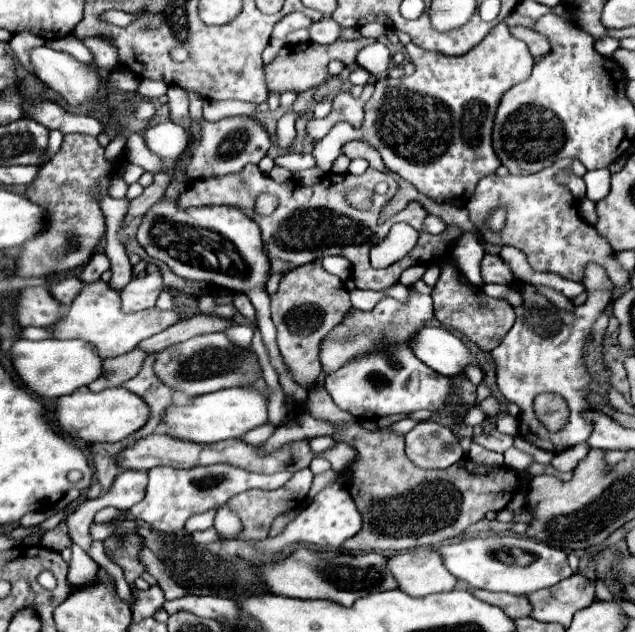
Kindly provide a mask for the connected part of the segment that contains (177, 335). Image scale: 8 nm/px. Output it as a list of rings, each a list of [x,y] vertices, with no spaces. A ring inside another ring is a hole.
[[[196,314],[192,318],[178,322],[178,324],[172,324],[172,328],[166,328],[164,332],[158,332],[156,336],[152,336],[148,340],[142,340],[136,348],[144,348],[148,354],[154,354],[154,352],[160,352],[160,350],[176,344],[176,342],[184,342],[192,336],[198,336],[198,334],[222,332],[224,328],[228,328],[232,324],[234,322],[226,320],[226,318],[212,318],[206,314]]]

